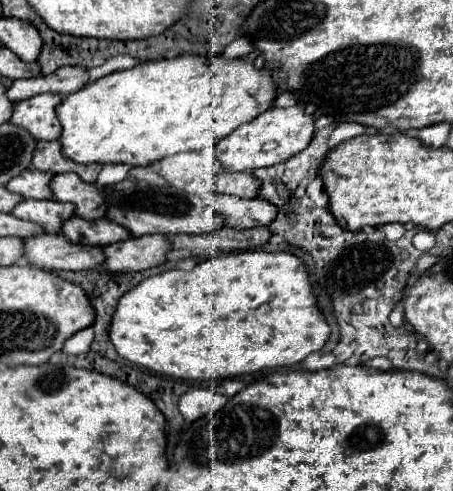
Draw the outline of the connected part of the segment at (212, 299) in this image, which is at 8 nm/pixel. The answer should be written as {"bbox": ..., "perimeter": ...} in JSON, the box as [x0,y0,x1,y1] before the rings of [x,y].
{"bbox":[111,251,331,379],"perimeter":[[[239,251],[239,253],[225,253],[219,257],[209,257],[201,263],[197,263],[191,271],[179,271],[179,269],[169,269],[163,271],[159,275],[147,277],[143,279],[133,291],[125,293],[119,299],[119,307],[113,315],[113,323],[111,323],[111,343],[115,345],[119,357],[147,367],[159,375],[167,375],[167,377],[175,377],[175,379],[225,379],[225,377],[239,377],[239,375],[247,375],[247,373],[255,373],[261,369],[269,369],[269,367],[291,367],[299,361],[303,361],[309,353],[319,351],[325,341],[331,335],[331,327],[325,321],[319,305],[317,305],[317,297],[313,295],[313,285],[309,281],[309,271],[305,267],[305,263],[295,257],[293,253],[285,253],[285,251]]]}

